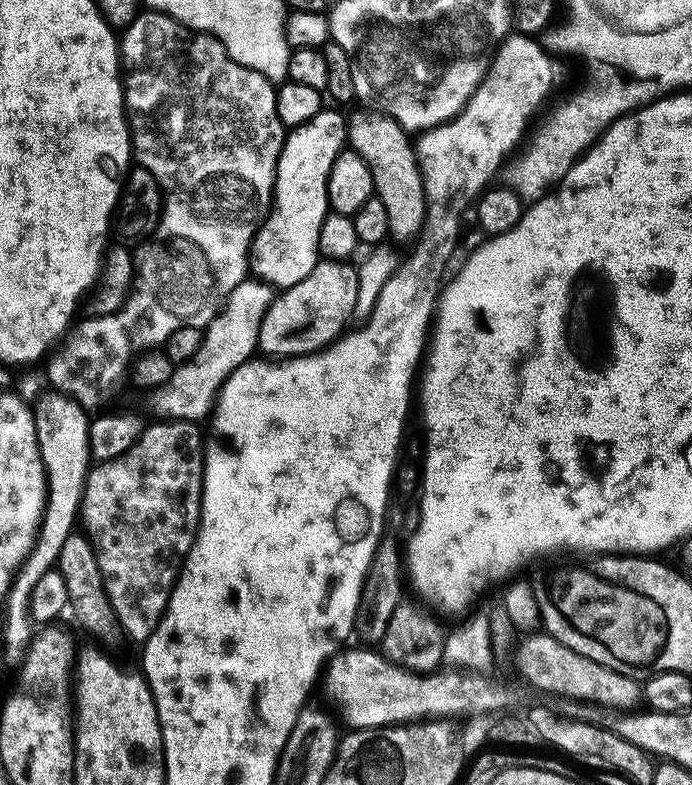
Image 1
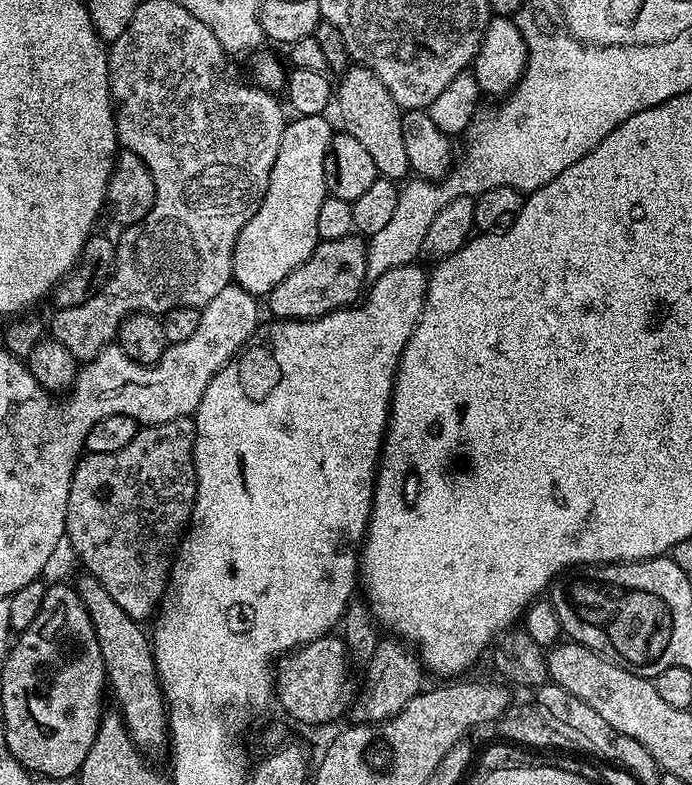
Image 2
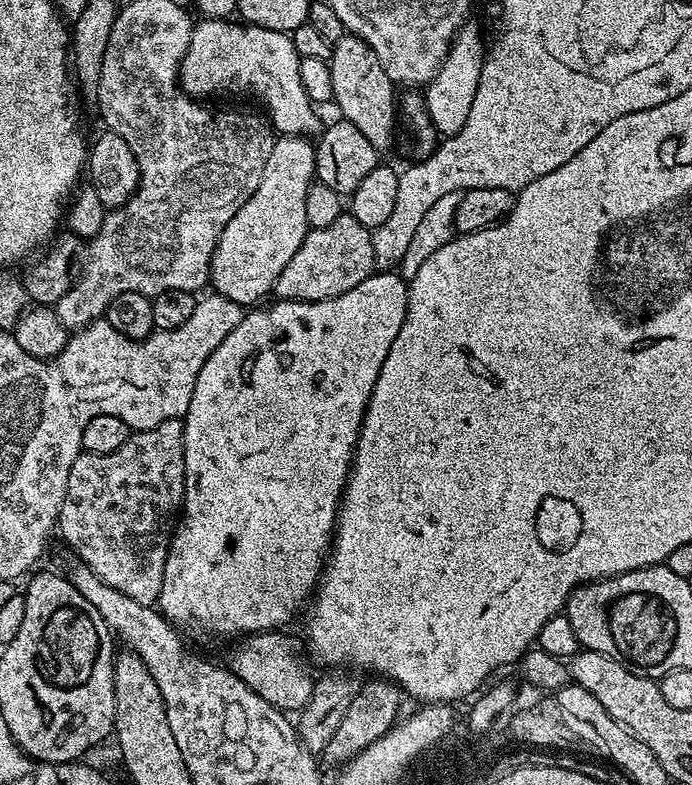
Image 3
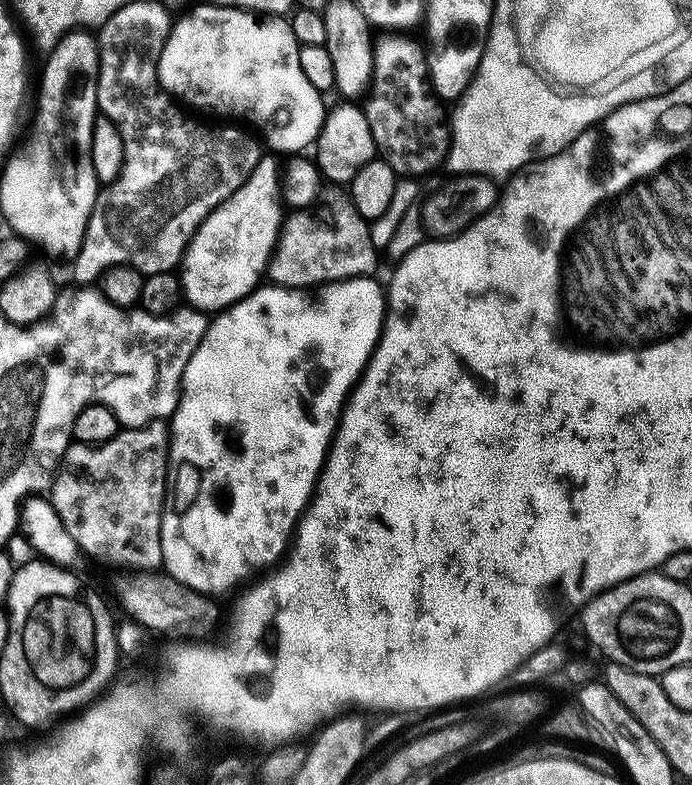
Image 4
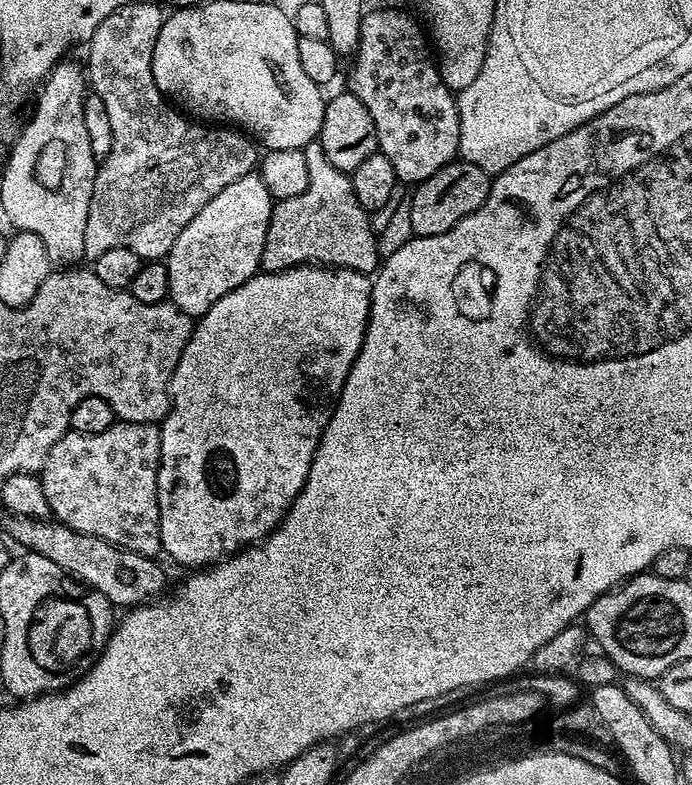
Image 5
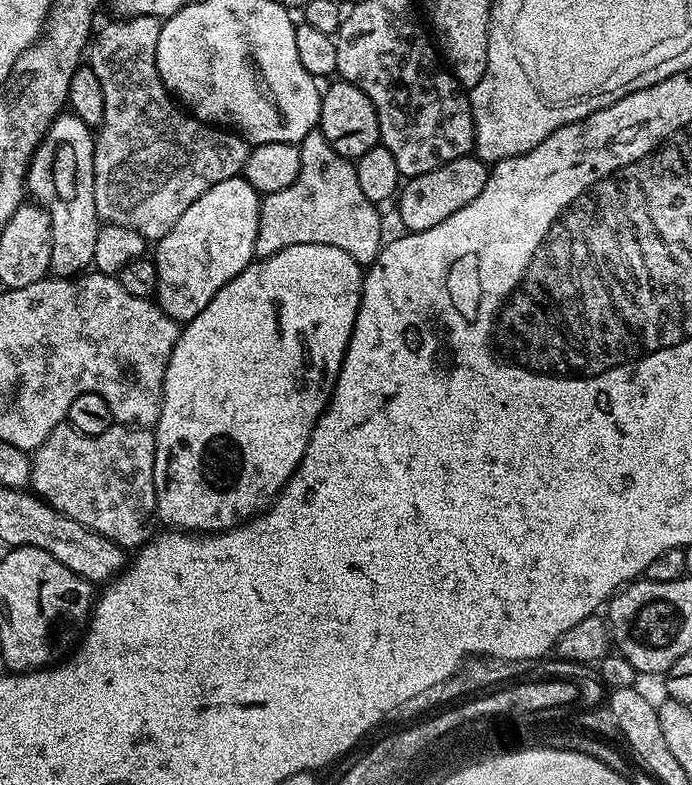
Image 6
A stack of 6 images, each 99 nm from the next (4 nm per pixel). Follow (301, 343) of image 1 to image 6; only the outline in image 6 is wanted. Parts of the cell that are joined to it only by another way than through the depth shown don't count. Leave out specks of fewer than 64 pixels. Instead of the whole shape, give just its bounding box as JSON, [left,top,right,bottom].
[254,130,382,266]

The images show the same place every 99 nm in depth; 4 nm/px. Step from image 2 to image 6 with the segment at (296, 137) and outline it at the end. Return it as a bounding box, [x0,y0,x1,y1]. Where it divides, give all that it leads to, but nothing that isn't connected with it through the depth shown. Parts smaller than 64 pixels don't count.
[154,175,261,322]

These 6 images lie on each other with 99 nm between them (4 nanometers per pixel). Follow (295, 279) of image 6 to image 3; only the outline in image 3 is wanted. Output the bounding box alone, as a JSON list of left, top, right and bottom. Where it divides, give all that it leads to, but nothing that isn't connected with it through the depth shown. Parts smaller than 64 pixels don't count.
[158,270,408,638]

